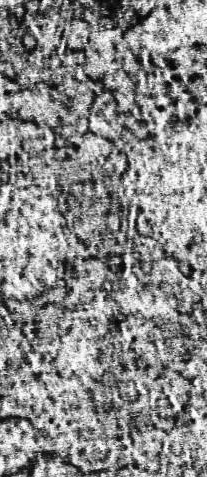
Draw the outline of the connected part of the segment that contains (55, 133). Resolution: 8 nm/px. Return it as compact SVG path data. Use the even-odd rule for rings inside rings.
M65 77L63 83L59 85L59 89L55 87L47 87L43 83L37 83L33 87L21 89L23 95L23 103L21 103L21 111L19 117L21 119L31 119L41 131L43 131L43 141L45 135L45 143L51 149L63 147L75 133L85 133L87 131L87 109L93 101L93 89L87 87L85 81L79 81L75 77Z

